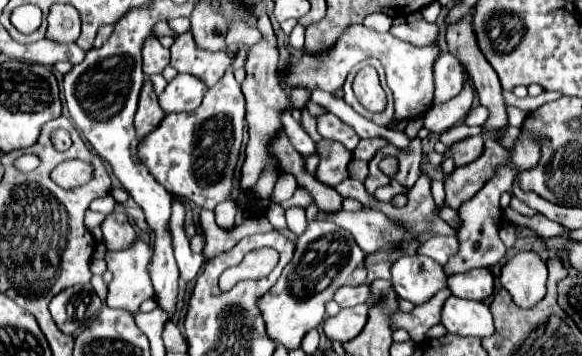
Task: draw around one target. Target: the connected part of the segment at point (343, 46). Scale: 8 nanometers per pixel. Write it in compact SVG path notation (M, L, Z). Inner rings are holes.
M364 24L348 26L342 32L342 38L338 38L338 42L334 42L334 46L330 50L324 50L322 54L306 54L304 50L300 52L300 56L290 54L286 58L284 68L278 70L278 76L290 88L324 90L334 96L338 90L342 90L342 84L344 84L348 72L368 58L380 60L386 70L386 80L394 94L394 118L396 120L410 122L430 110L432 96L434 96L432 66L434 66L434 60L438 58L438 44L416 48L404 40L394 38L388 32L386 34L374 32L374 30L366 28Z

